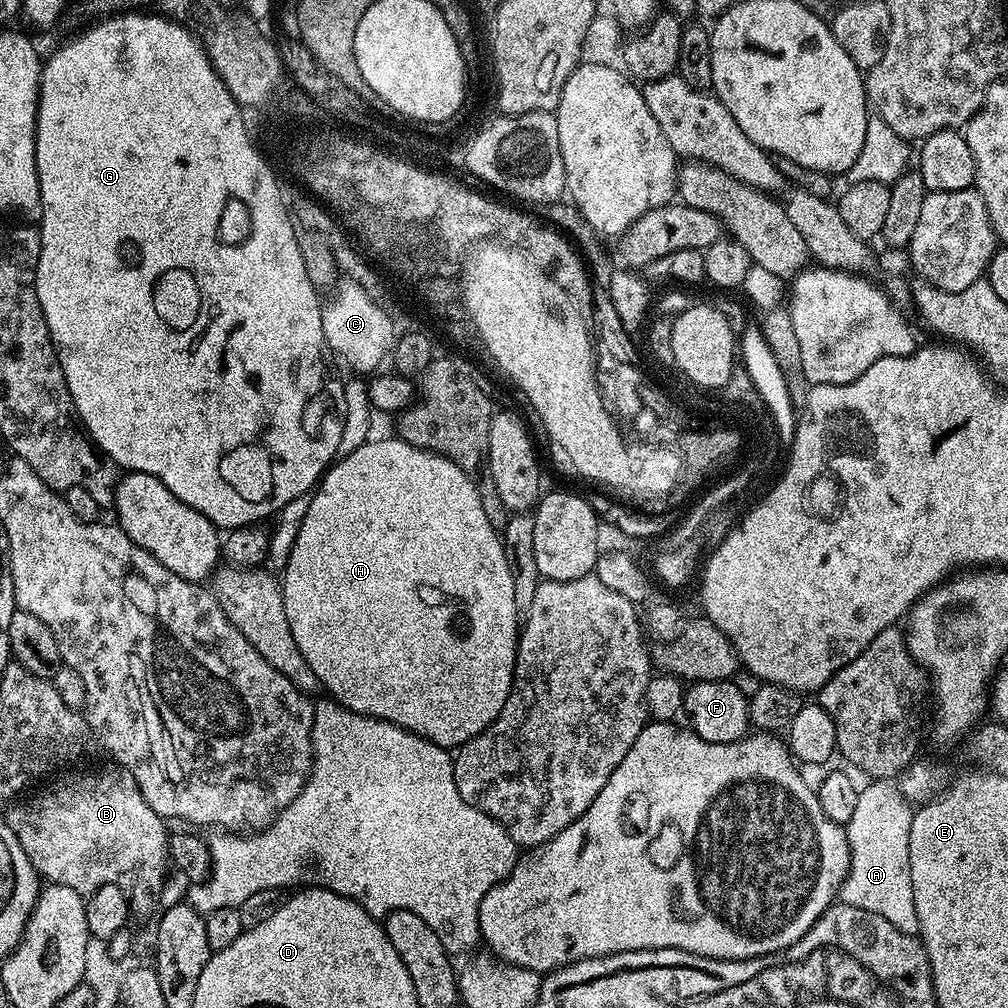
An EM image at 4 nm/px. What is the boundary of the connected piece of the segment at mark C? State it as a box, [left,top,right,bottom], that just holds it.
[322,279,398,373]

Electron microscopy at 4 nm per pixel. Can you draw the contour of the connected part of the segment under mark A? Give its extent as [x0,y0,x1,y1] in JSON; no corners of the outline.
[838,779,919,934]

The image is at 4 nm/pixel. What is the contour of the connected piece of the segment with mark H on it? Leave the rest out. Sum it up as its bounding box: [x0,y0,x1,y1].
[282,438,522,750]

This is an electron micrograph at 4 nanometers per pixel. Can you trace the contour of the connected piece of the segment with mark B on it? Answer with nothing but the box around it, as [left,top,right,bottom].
[3,762,170,917]

